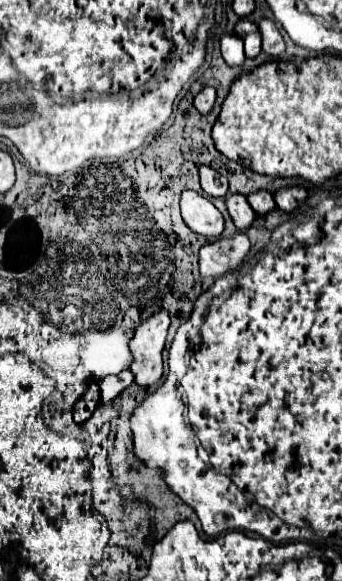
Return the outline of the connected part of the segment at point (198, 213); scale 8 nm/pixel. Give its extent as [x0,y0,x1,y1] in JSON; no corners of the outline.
[181,190,225,238]

